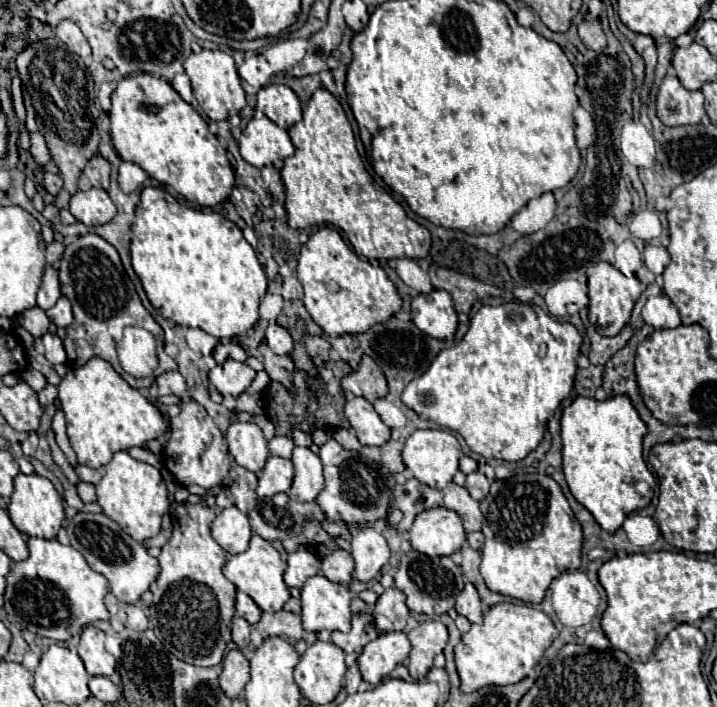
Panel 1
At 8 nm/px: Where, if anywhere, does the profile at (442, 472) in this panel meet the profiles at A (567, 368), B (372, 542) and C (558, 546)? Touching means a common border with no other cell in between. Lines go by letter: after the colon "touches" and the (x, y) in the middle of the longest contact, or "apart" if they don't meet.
A: touches (449, 430)
B: apart
C: apart

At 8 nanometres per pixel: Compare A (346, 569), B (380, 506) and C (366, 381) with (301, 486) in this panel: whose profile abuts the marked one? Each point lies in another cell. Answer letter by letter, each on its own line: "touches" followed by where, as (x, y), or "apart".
A: apart
B: touches (323, 476)
C: apart

